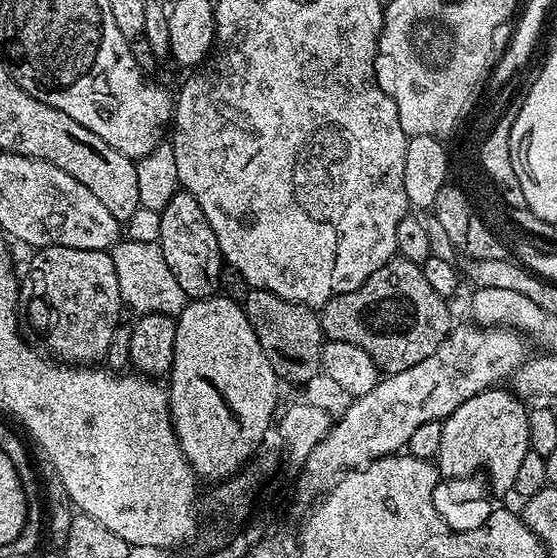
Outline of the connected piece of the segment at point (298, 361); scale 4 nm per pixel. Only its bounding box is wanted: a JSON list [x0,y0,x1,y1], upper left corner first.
[242,288,326,385]

